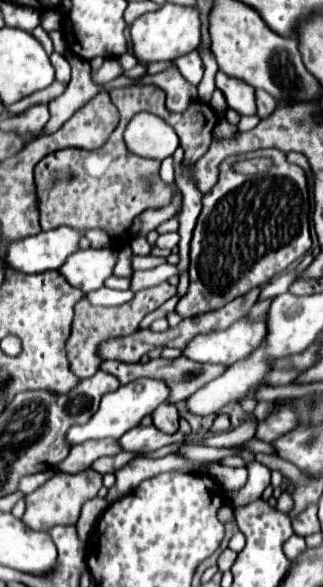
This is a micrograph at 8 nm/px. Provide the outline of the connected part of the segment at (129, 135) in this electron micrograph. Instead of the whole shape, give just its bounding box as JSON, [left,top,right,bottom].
[124,112,180,161]

